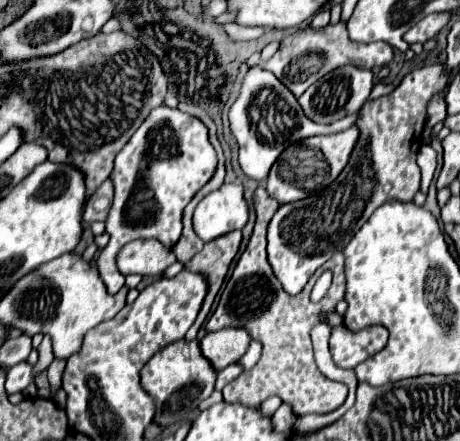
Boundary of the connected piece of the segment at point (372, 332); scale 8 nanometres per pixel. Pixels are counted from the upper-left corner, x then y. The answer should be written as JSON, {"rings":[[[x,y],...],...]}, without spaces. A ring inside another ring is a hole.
{"rings":[[[344,323],[332,329],[330,337],[330,351],[340,367],[356,367],[364,359],[378,353],[388,341],[386,327],[370,325],[360,331],[350,331]]]}

